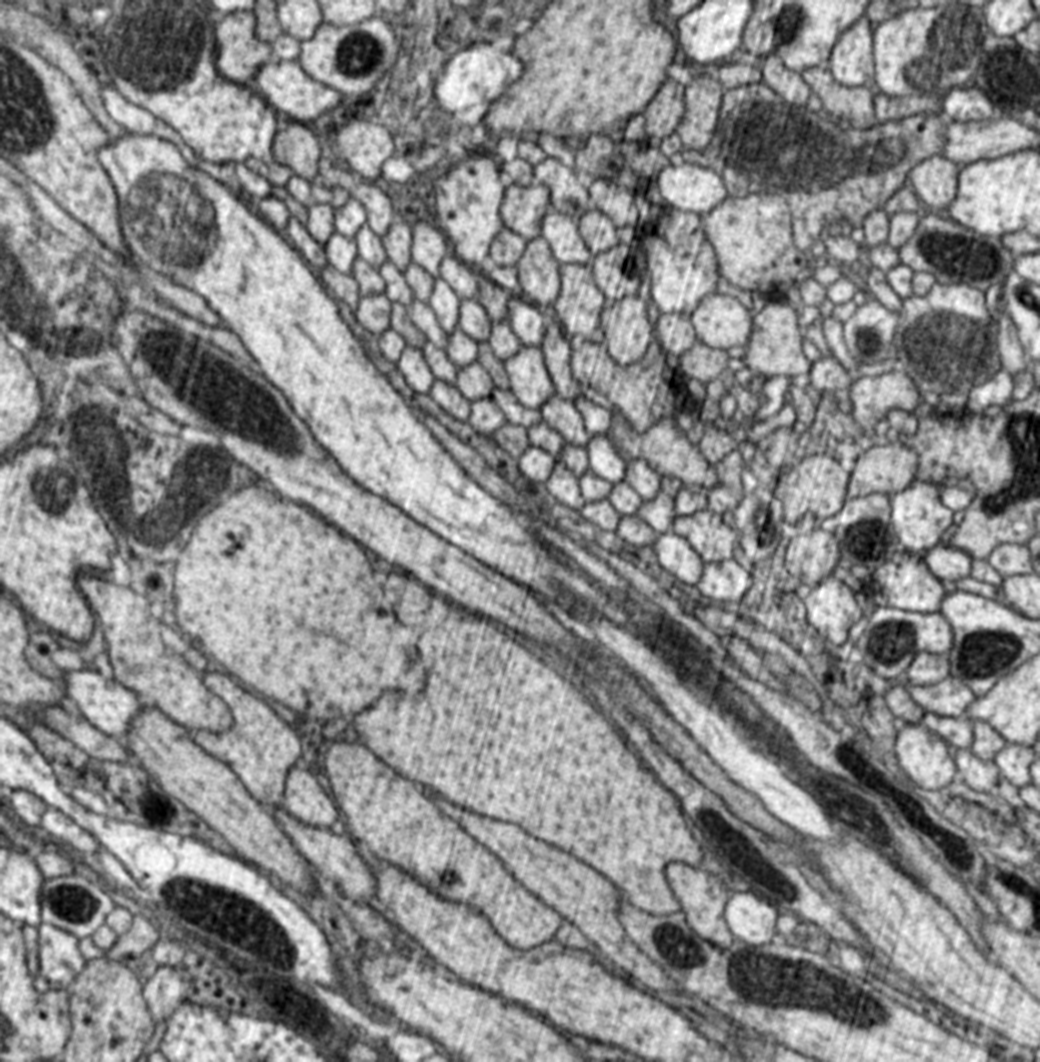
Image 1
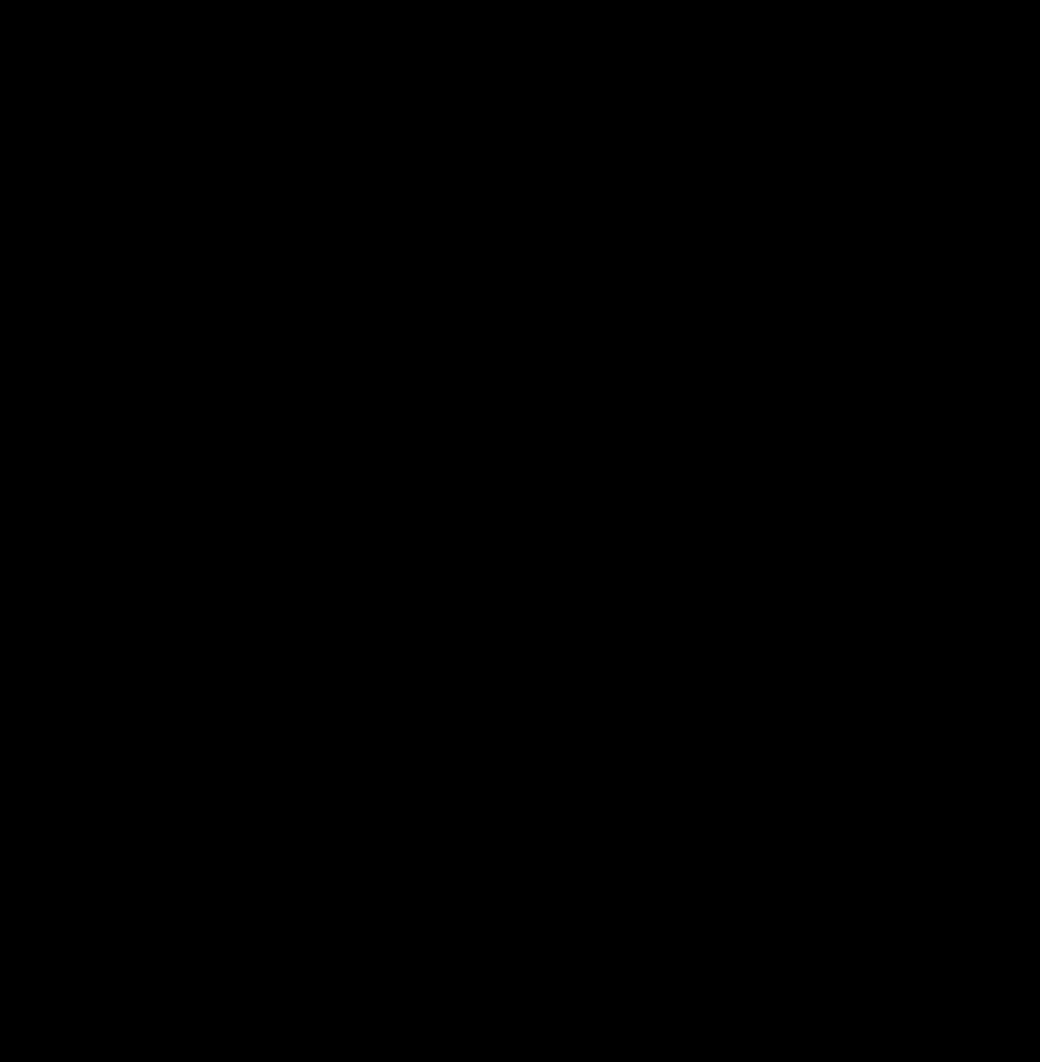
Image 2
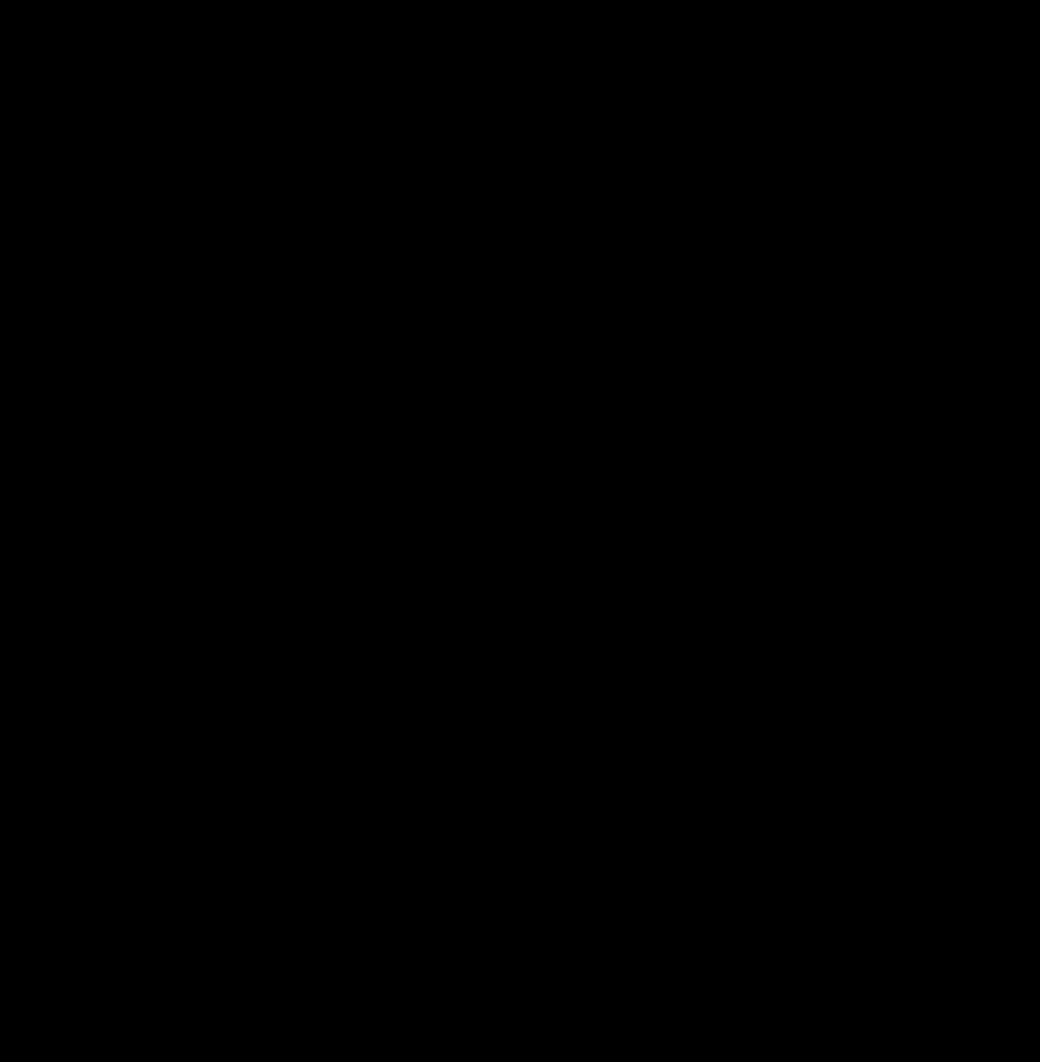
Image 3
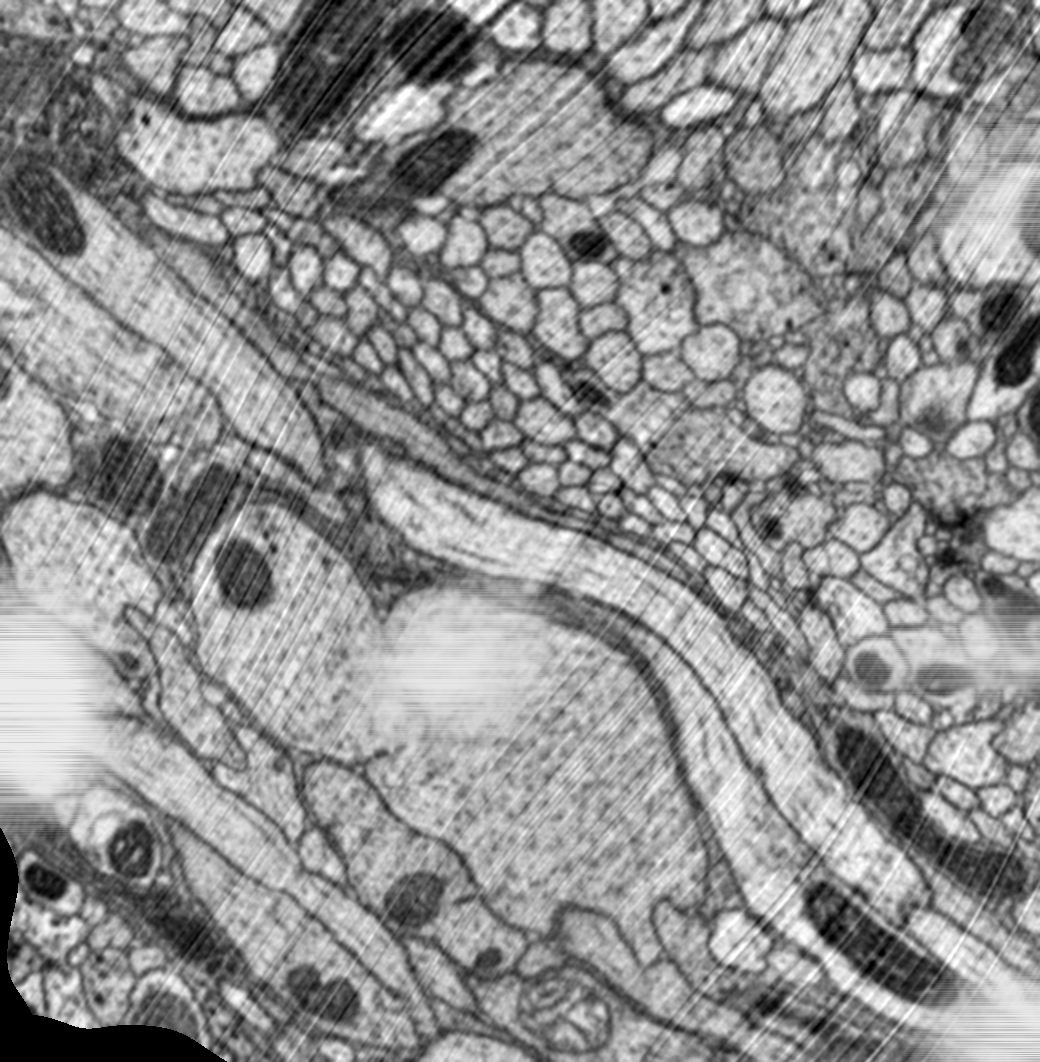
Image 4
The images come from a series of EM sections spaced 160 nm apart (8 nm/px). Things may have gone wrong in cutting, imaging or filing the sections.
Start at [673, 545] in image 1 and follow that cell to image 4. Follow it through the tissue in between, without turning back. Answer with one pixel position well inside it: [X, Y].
[730, 590]

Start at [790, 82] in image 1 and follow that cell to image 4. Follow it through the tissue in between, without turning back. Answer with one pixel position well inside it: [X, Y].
[840, 117]

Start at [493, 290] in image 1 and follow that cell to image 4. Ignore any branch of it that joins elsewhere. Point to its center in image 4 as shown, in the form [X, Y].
[515, 349]

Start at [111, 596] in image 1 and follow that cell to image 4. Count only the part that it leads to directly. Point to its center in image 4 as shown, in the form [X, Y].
[203, 728]

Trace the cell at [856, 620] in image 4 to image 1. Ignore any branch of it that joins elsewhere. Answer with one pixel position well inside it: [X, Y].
[906, 583]

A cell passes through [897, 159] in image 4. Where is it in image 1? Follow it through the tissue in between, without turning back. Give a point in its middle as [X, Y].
[855, 104]

